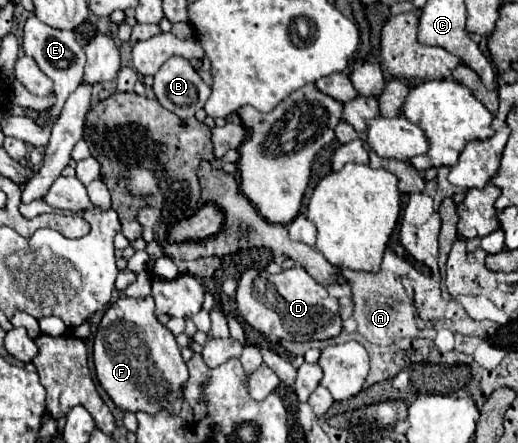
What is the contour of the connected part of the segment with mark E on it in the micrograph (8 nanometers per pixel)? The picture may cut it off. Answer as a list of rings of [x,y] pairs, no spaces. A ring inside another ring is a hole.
[[[31,16],[25,22],[25,30],[23,30],[23,50],[27,56],[35,58],[35,62],[39,64],[39,68],[53,80],[55,84],[55,94],[57,94],[57,102],[55,102],[50,111],[50,126],[53,126],[59,118],[64,107],[67,96],[81,84],[83,78],[83,68],[85,68],[85,52],[81,48],[81,44],[75,40],[75,34],[69,30],[55,30],[47,24],[43,24],[39,18]]]

